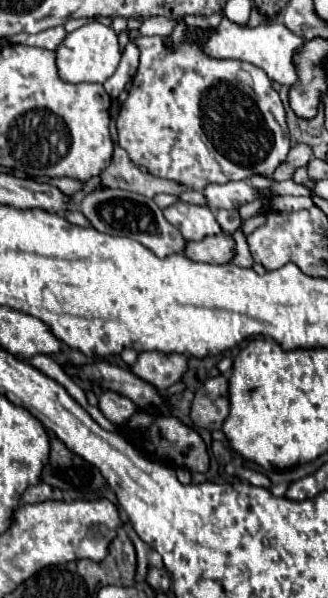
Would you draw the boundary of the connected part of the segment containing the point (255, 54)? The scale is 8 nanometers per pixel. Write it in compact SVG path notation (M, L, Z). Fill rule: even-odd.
M226 16L222 18L216 34L208 34L204 40L200 40L206 54L214 58L238 58L238 60L250 62L262 68L270 80L276 80L278 84L286 84L286 86L296 82L296 68L292 66L292 54L296 46L300 46L300 42L304 40L296 38L296 34L292 34L282 22L260 24L256 28L248 28L248 26L232 24Z

